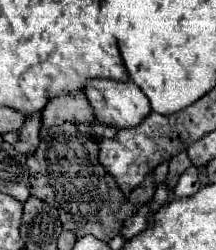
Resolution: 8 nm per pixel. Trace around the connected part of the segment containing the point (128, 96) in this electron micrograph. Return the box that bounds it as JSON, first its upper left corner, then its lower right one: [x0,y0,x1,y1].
[86,80,152,128]

